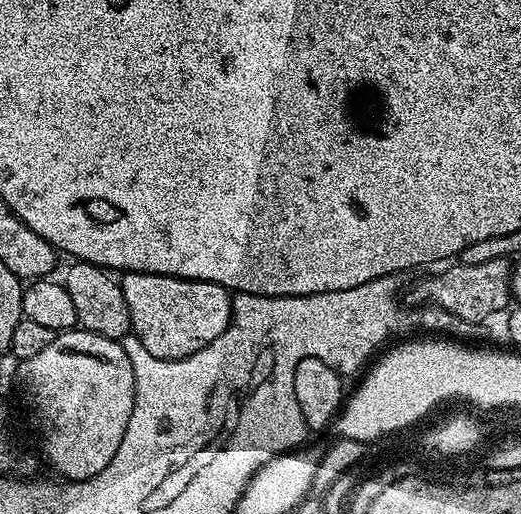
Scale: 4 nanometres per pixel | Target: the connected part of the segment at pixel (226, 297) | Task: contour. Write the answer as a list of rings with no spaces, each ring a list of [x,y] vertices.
[[[123,272],[120,284],[124,291],[124,299],[128,303],[128,315],[133,336],[144,343],[148,355],[156,355],[161,361],[182,361],[188,355],[200,351],[212,339],[224,335],[230,326],[232,316],[232,293],[222,285],[211,281],[189,281],[183,277],[165,277],[155,273]]]

